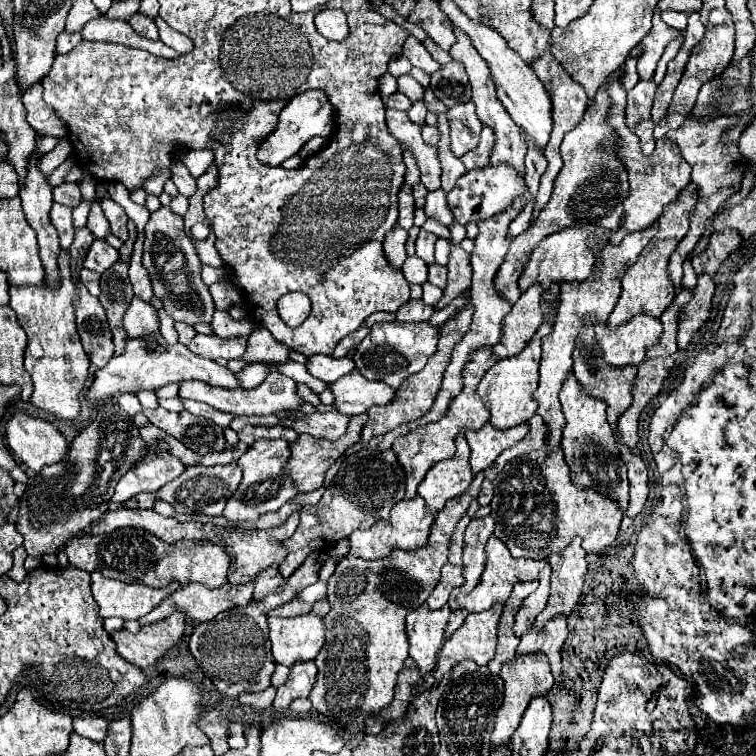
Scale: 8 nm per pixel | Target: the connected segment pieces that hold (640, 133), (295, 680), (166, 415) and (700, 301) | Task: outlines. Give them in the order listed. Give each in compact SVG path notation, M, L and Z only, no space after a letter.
M651 120L643 121L640 123L635 130L636 136L640 138L640 146L642 146L642 154L650 156L652 150L654 150L654 128L655 124Z
M298 662L290 668L290 676L288 676L288 682L282 684L278 690L276 690L276 698L274 698L274 704L272 708L274 710L284 710L288 708L294 700L298 698L308 698L310 694L310 688L314 686L314 662Z
M164 408L156 410L142 410L144 416L158 426L160 430L168 432L176 440L180 440L186 448L204 454L222 452L226 448L224 430L216 426L212 420L194 416L190 412L168 412Z
M698 276L698 284L694 288L694 298L686 304L684 312L680 314L680 328L678 328L678 348L686 350L694 332L698 332L706 320L710 318L714 298L714 282L710 276Z

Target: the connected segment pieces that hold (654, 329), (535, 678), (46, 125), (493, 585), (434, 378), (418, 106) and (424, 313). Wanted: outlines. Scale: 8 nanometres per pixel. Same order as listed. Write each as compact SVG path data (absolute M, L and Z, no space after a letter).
M646 314L634 316L618 330L596 324L596 342L602 348L602 360L612 368L624 368L628 364L638 366L646 358L646 350L658 344L660 336L660 320Z
M516 656L510 664L504 664L500 670L500 678L504 680L504 702L496 712L496 726L492 732L492 746L508 746L512 734L516 732L526 704L534 696L546 696L554 684L554 676L550 666L546 664L546 656Z
M38 84L38 88L30 88L30 92L22 96L22 102L26 106L26 122L38 136L66 136L66 126L42 100L42 84Z
M492 536L488 540L488 560L486 560L486 570L478 582L478 586L468 592L468 594L460 594L458 596L458 606L468 610L468 612L484 612L486 608L494 606L494 604L506 604L506 600L510 598L510 592L514 588L514 584L518 582L532 582L538 578L538 572L544 568L546 562L536 562L536 560L526 560L526 558L512 558L508 548L502 544L502 540L498 540L496 536Z
M472 304L466 306L466 312L462 312L462 316L458 316L458 320L450 320L450 324L444 324L440 326L442 328L442 336L438 340L438 350L436 354L428 360L426 368L414 376L408 376L404 380L404 384L398 388L398 396L394 398L394 404L390 404L390 408L370 408L368 412L368 422L366 426L362 428L362 444L368 444L372 438L376 436L382 436L382 434L388 434L390 430L398 428L400 424L406 424L406 422L414 422L418 418L422 418L434 404L436 400L436 394L440 392L442 388L442 378L444 378L444 370L446 366L450 364L450 356L452 356L452 350L454 346L462 340L462 336L466 334L466 330L470 328L470 322L472 322Z
M416 100L416 102L412 102L412 108L408 110L408 116L410 116L412 122L424 126L424 116L426 116L426 112L428 112L428 108L426 108L424 100Z
M410 300L410 304L404 304L396 312L396 318L400 322L420 322L420 320L428 320L434 312L436 312L434 306L428 306L422 300Z

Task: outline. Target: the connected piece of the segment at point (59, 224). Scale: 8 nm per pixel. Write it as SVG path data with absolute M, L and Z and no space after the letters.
M54 204L50 210L50 220L54 224L54 228L58 230L60 236L60 246L64 250L70 248L72 244L72 236L74 236L74 226L72 226L72 210L62 206L62 204Z

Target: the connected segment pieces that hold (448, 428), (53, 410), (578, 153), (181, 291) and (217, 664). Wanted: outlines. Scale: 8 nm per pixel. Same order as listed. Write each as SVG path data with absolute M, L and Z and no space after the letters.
M482 348L478 350L474 356L470 356L470 362L464 366L464 390L460 396L454 398L454 402L450 404L446 416L434 424L428 424L426 428L416 428L412 430L410 434L398 438L392 446L400 466L404 468L404 474L406 474L406 500L414 498L416 496L416 488L418 484L424 480L426 472L438 462L438 460L448 460L454 456L454 440L460 432L466 432L466 430L478 430L482 428L486 422L488 422L488 416L490 412L486 412L486 404L482 400L478 400L478 394L476 394L476 386L480 382L480 378L486 374L486 370L490 366L494 366L498 362L496 356L492 356L492 350L490 348Z
M60 252L58 264L62 272L62 284L52 292L46 284L42 288L22 288L10 286L10 308L18 316L18 324L28 334L28 348L24 356L24 366L34 382L32 406L36 410L48 412L58 420L74 420L80 414L80 392L86 384L90 360L80 344L80 336L74 324L74 282L68 268L68 252Z
M604 84L596 92L596 96L590 100L590 104L588 104L582 120L576 124L576 128L564 136L564 140L560 144L560 154L562 154L564 166L560 170L560 176L554 182L552 198L540 210L534 224L520 236L516 236L516 240L510 242L510 250L508 250L502 266L496 272L494 286L496 286L496 292L504 300L516 302L520 298L522 292L518 288L518 278L520 278L526 262L530 260L532 250L546 236L560 232L564 228L574 228L574 226L582 228L582 226L598 224L606 230L618 228L620 218L622 218L622 202L628 192L628 178L626 178L626 170L622 168L620 160L614 156L612 148L606 148L606 152L598 152L598 144L602 144L602 140L614 138L612 132L606 132L608 108L610 108L610 96L606 96L606 84Z
M160 208L150 214L146 224L146 242L144 242L144 268L150 274L154 296L162 302L164 310L172 316L174 322L186 322L196 326L198 322L212 320L214 302L208 292L208 286L202 282L202 262L194 250L192 240L184 234L182 218L176 216L170 208Z
M314 552L314 556L306 558L306 564L290 576L282 588L282 592L268 594L260 602L250 602L242 608L232 608L222 614L218 614L214 620L198 624L190 636L190 652L196 658L200 670L204 676L216 686L220 694L226 694L228 698L236 698L244 692L262 692L270 686L270 678L274 674L274 658L270 652L270 638L268 638L268 618L266 614L272 608L278 608L286 602L290 602L298 592L302 592L306 586L314 584L318 580L318 570L322 566L324 552Z

